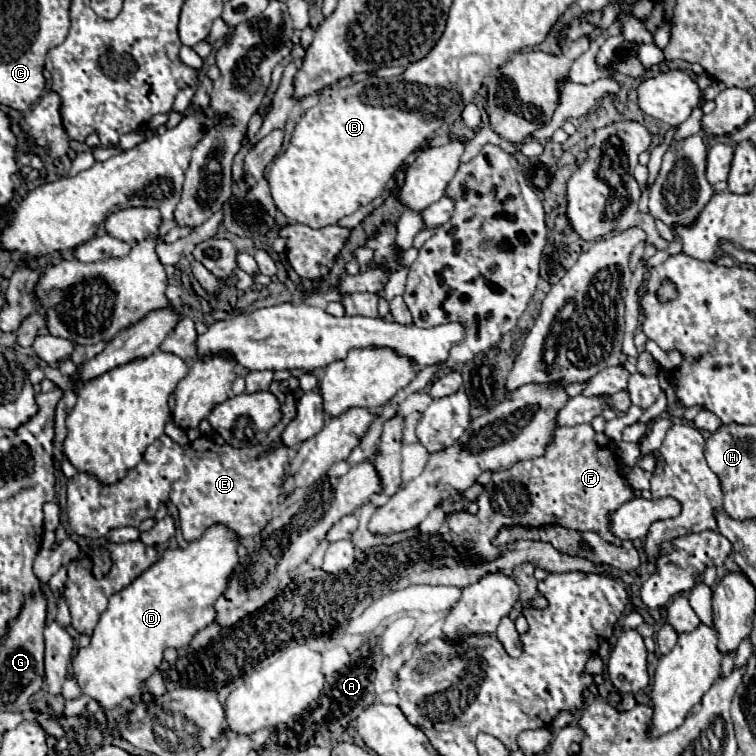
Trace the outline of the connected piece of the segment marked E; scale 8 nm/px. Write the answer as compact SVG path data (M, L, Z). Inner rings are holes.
M287 393L281 413L281 421L257 447L233 449L229 445L217 445L209 437L199 437L189 447L179 447L167 435L161 435L147 447L141 463L129 471L121 483L101 485L91 475L77 473L67 485L67 515L71 529L81 537L97 539L117 527L139 527L143 519L155 515L159 503L167 503L171 499L171 503L179 509L185 541L201 539L203 533L217 523L225 525L243 539L257 535L279 505L277 497L287 463L287 449L275 447L263 459L257 459L257 451L261 451L261 447L277 445L281 431L287 427L289 419L293 419L295 399L291 393Z

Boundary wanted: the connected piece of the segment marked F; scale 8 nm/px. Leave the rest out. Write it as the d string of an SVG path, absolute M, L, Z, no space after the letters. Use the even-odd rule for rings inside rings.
M591 425L557 427L553 437L541 457L519 461L505 471L495 471L477 499L479 511L475 515L469 511L447 513L439 529L441 541L459 549L465 557L483 559L481 563L501 555L501 549L493 547L493 539L509 525L563 525L575 531L595 531L603 541L613 543L615 537L609 535L609 511L635 499L635 491L625 485L619 473L613 441L603 433L595 433Z

